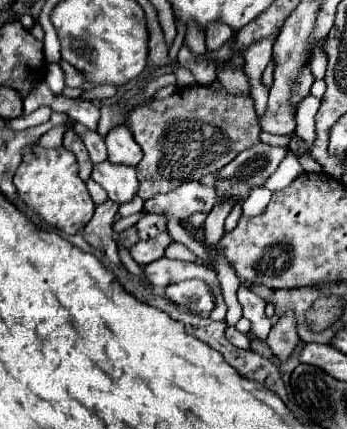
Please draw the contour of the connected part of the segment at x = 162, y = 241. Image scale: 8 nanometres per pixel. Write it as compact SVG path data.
M161 233L155 239L137 241L133 247L129 247L129 255L135 259L135 263L139 263L143 267L155 259L161 259L163 251L169 243L171 243L171 237L167 233Z

